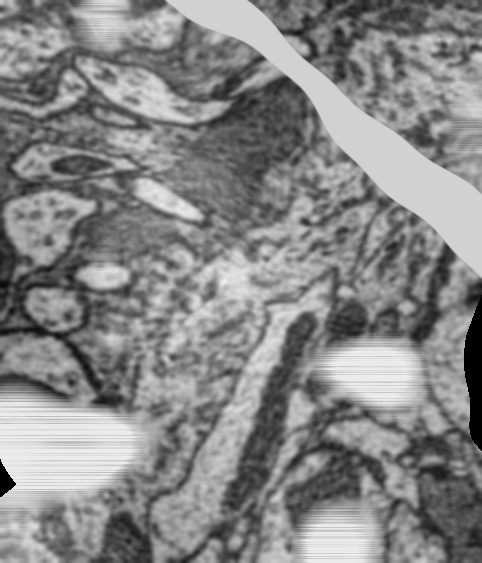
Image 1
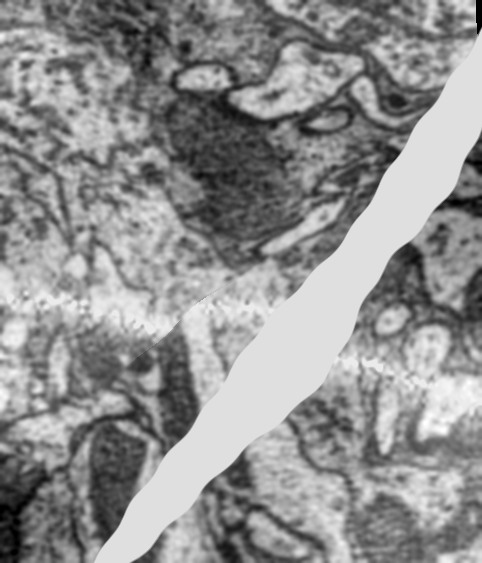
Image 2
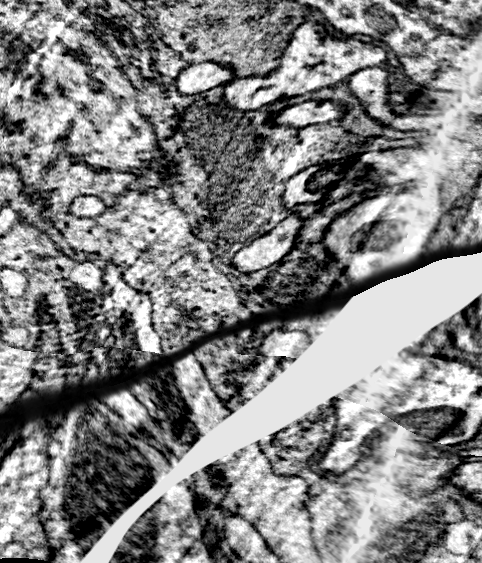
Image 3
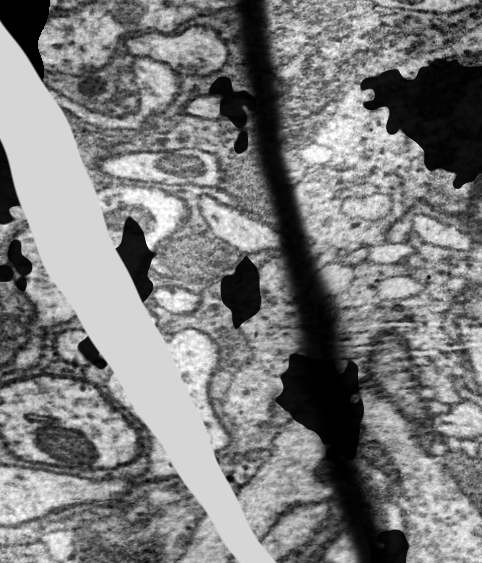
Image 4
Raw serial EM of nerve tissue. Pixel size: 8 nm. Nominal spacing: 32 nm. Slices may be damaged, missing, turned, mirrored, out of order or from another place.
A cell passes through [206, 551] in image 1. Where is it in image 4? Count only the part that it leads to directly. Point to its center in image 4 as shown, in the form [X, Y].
[294, 530]

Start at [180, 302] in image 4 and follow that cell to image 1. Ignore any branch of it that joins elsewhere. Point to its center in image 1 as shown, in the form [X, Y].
[102, 276]

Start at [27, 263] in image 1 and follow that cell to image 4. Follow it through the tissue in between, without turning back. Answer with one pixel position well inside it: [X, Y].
[117, 228]

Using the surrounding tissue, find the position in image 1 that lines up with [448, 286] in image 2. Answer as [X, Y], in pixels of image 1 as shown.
[39, 255]

